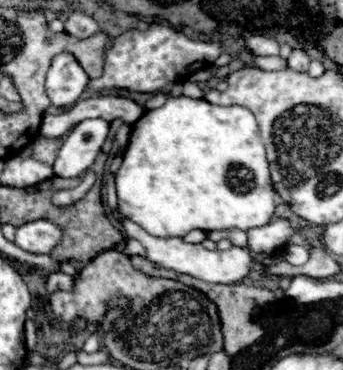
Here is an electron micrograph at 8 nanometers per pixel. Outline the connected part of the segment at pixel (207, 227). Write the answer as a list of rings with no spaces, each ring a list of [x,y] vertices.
[[[168,97],[166,103],[158,109],[146,111],[134,125],[128,141],[128,149],[124,153],[122,167],[116,173],[116,191],[118,191],[118,205],[120,211],[130,217],[134,223],[142,225],[150,235],[154,237],[184,237],[192,229],[202,229],[202,231],[220,231],[220,229],[254,229],[266,225],[272,215],[274,215],[274,195],[276,191],[272,189],[270,181],[270,171],[268,171],[268,161],[266,161],[266,151],[264,143],[260,139],[260,129],[256,125],[256,119],[250,109],[244,109],[240,105],[230,105],[230,107],[220,107],[212,105],[206,99],[192,99],[192,97]]]

